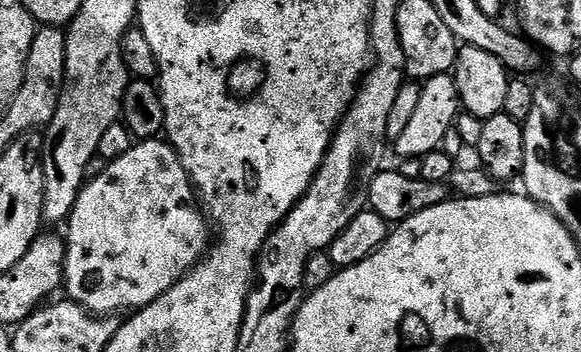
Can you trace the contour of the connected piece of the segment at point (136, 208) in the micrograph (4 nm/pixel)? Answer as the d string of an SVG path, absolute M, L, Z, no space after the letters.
M153 138L133 143L132 148L126 150L126 154L122 154L122 158L109 160L102 175L85 183L84 188L78 194L78 202L66 221L68 236L66 235L64 249L62 288L67 299L73 300L75 304L81 304L87 312L93 314L121 314L120 312L128 314L133 310L145 308L150 302L154 302L159 296L166 294L166 290L173 288L187 272L192 271L204 259L210 247L210 239L208 240L208 232L210 236L209 221L202 215L199 207L192 208L192 200L194 204L192 179L188 176L188 171L182 166L180 156L172 149L172 145L163 139Z

